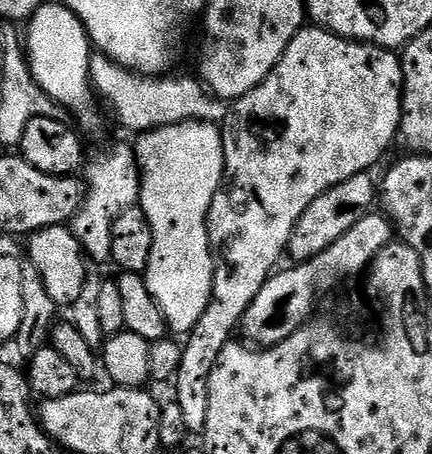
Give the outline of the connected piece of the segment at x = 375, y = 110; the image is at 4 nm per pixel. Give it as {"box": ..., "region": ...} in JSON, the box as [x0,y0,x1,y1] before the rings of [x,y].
{"box":[172,25,401,432],"region":[[[317,25],[303,26],[302,30],[298,32],[298,35],[292,37],[288,49],[282,54],[280,61],[272,69],[272,73],[268,73],[268,77],[264,77],[264,81],[260,81],[260,85],[256,85],[256,89],[252,89],[244,97],[235,99],[229,104],[226,118],[220,127],[222,144],[224,145],[226,174],[222,176],[222,183],[218,187],[218,192],[212,197],[212,205],[208,209],[208,217],[206,218],[206,232],[210,235],[210,246],[216,256],[214,280],[212,281],[212,297],[210,298],[208,309],[204,309],[200,321],[196,321],[196,325],[190,330],[189,335],[185,336],[182,356],[180,357],[180,369],[172,383],[172,388],[174,387],[173,398],[180,405],[180,413],[184,413],[184,425],[186,426],[187,432],[205,432],[206,422],[208,421],[208,381],[210,380],[212,369],[216,365],[220,353],[232,342],[233,335],[230,334],[233,331],[235,334],[239,330],[244,313],[248,313],[248,305],[252,305],[252,297],[256,297],[256,293],[260,293],[260,289],[264,289],[264,281],[270,279],[276,268],[281,264],[278,262],[281,261],[282,255],[284,259],[284,256],[287,254],[290,246],[290,238],[294,232],[294,226],[296,225],[296,221],[300,221],[304,209],[308,209],[308,205],[312,205],[312,201],[316,201],[316,197],[320,197],[320,193],[324,193],[328,189],[332,189],[336,185],[348,181],[348,177],[356,177],[374,169],[370,167],[376,166],[381,161],[382,154],[390,147],[390,142],[393,139],[395,142],[401,125],[401,58],[393,50],[385,47],[375,47],[369,43],[359,43],[357,41],[343,39],[341,35],[333,35],[325,27],[319,27]]]}

